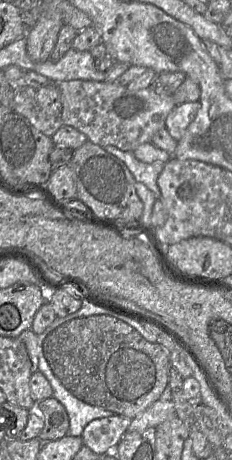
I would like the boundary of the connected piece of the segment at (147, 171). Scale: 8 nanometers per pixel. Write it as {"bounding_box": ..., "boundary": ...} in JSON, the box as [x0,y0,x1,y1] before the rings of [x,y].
{"bounding_box":[102,145,166,197],"boundary":[[[106,145],[102,148],[124,162],[137,182],[143,183],[154,193],[155,197],[160,197],[157,180],[166,163],[144,163],[138,160],[133,152],[123,151],[113,145]]]}

